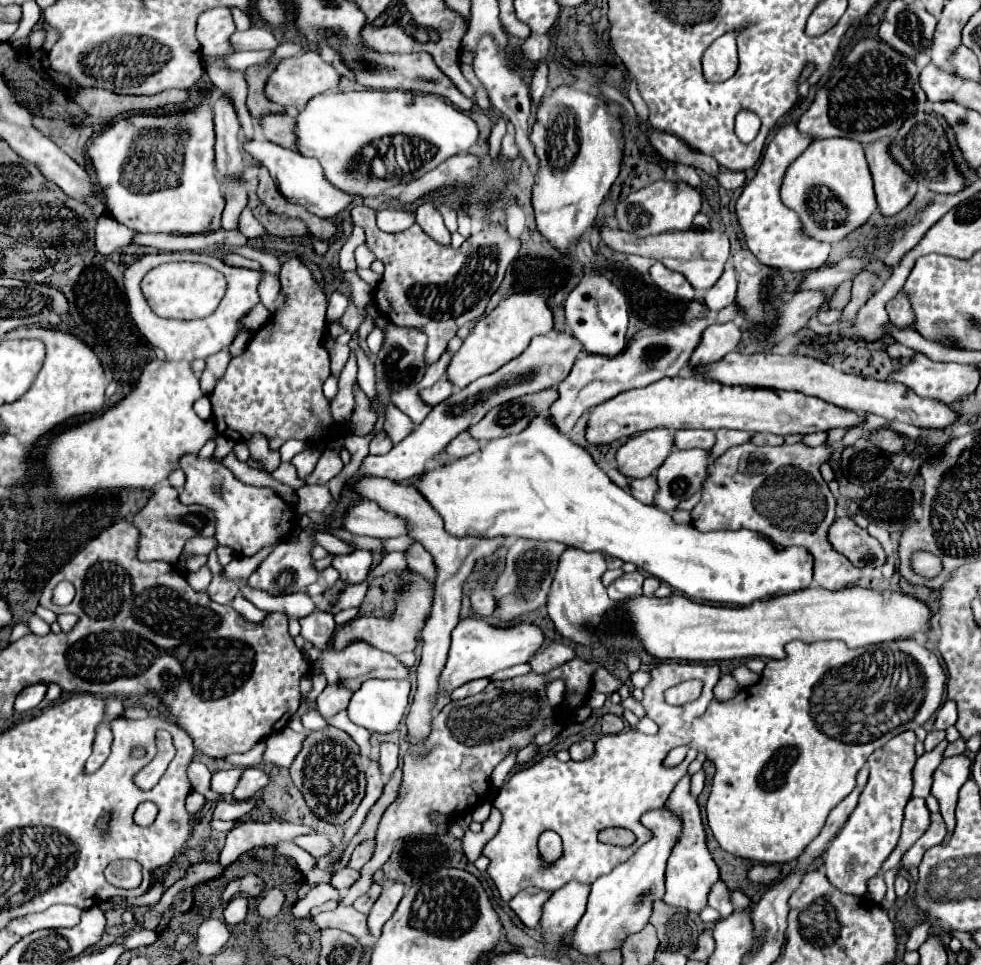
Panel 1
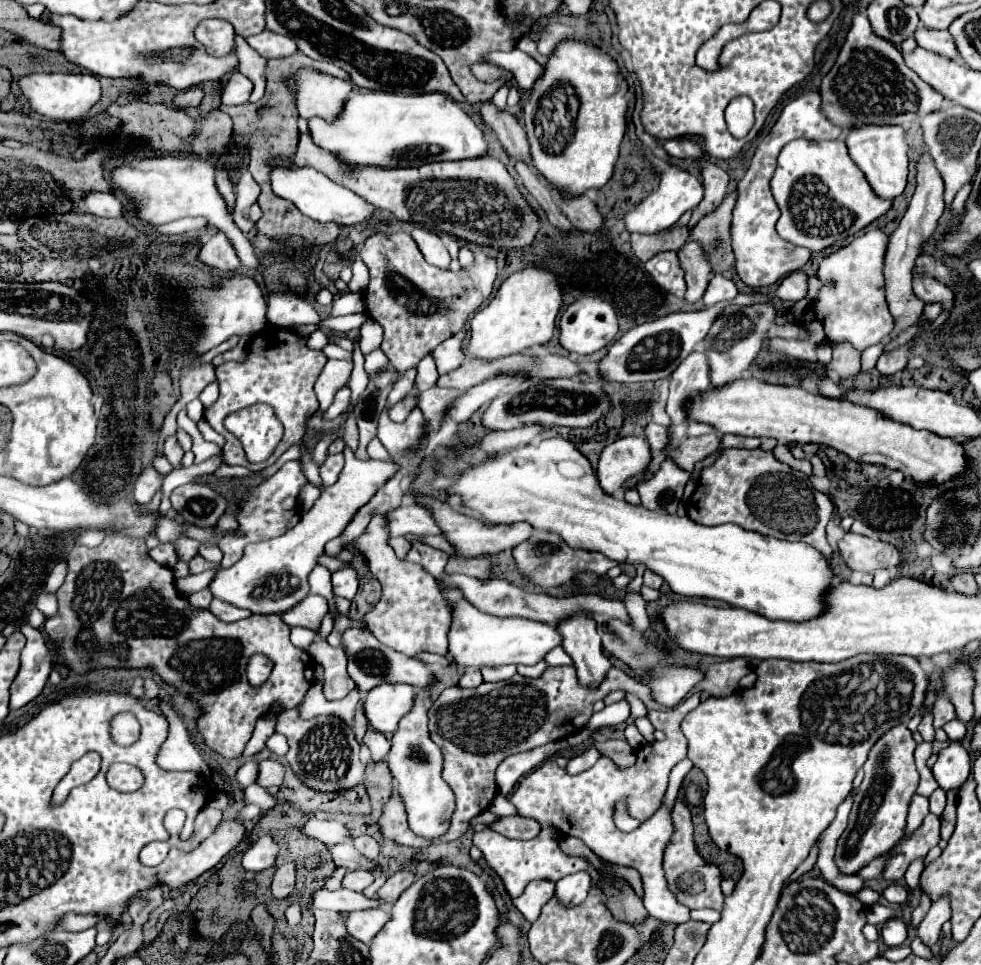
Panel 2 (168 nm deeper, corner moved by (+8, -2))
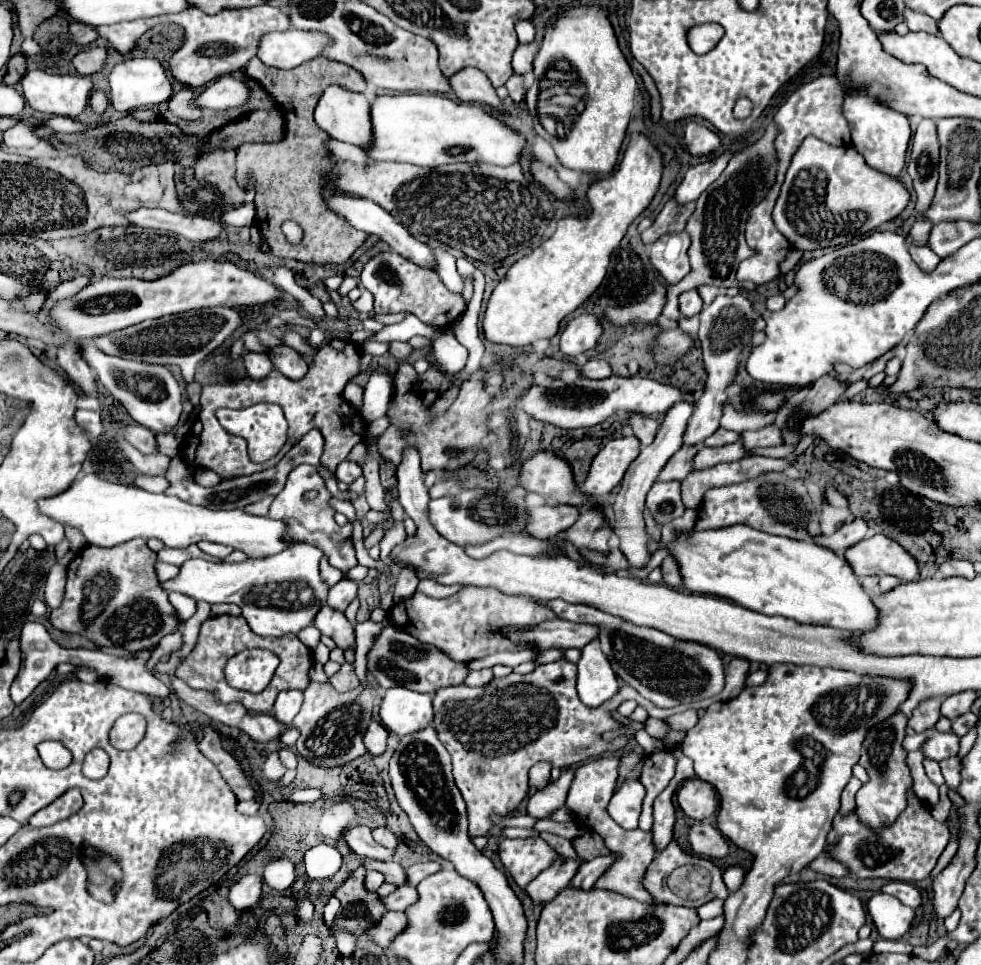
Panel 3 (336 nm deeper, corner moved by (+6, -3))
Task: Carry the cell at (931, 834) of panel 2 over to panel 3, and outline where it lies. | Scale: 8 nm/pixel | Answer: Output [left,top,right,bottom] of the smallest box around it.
[826,788,948,882]

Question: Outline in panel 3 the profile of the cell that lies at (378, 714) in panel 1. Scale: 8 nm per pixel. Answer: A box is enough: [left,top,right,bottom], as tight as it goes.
[380,688,434,736]

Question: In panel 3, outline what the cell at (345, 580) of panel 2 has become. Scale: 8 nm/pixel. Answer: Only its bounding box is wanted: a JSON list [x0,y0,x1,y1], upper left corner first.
[328,578,358,612]

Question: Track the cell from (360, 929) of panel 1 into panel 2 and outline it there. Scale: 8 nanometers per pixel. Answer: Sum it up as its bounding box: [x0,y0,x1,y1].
[344,909,390,943]

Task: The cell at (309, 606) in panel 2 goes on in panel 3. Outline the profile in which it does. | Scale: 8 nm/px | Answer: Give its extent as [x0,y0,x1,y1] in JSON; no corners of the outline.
[314,606,356,650]

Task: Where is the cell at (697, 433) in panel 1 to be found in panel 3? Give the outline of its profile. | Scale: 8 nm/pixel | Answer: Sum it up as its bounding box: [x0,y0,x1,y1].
[628,414,658,446]

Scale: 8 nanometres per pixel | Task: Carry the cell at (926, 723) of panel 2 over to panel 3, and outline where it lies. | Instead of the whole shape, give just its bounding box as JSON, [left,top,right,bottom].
[908,698,940,732]

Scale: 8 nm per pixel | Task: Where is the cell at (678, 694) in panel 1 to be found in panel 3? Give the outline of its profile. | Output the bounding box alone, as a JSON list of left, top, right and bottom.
[434,660,702,838]

